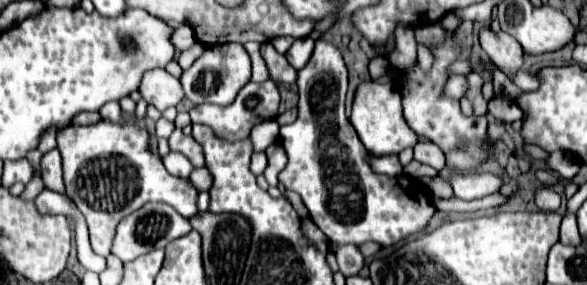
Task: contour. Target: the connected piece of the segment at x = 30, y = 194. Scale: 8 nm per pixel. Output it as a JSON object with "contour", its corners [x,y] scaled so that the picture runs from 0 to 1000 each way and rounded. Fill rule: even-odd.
{"contour":[[[61,621],[58,628],[58,642],[51,649],[44,649],[44,663],[37,670],[37,684],[34,684],[34,698],[44,698],[44,705],[55,705],[65,677],[68,677],[68,663],[75,663],[75,635],[72,635],[72,621]]]}

